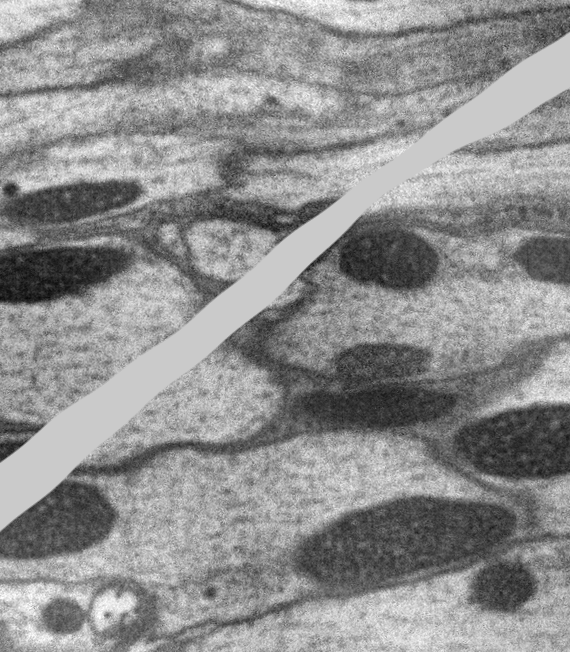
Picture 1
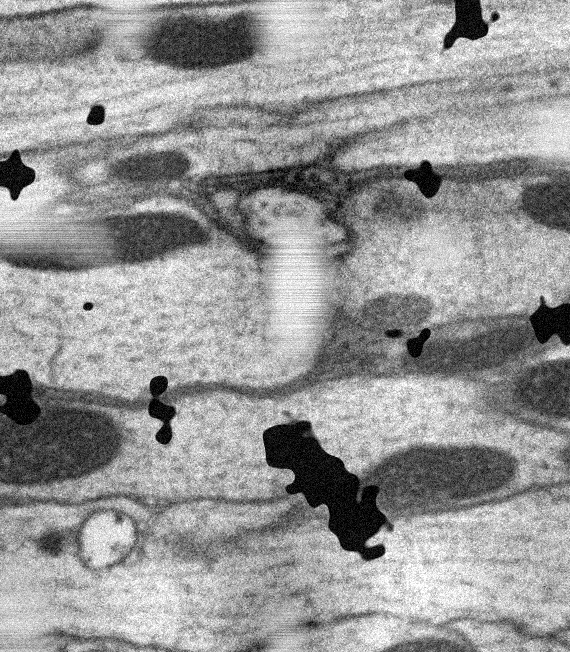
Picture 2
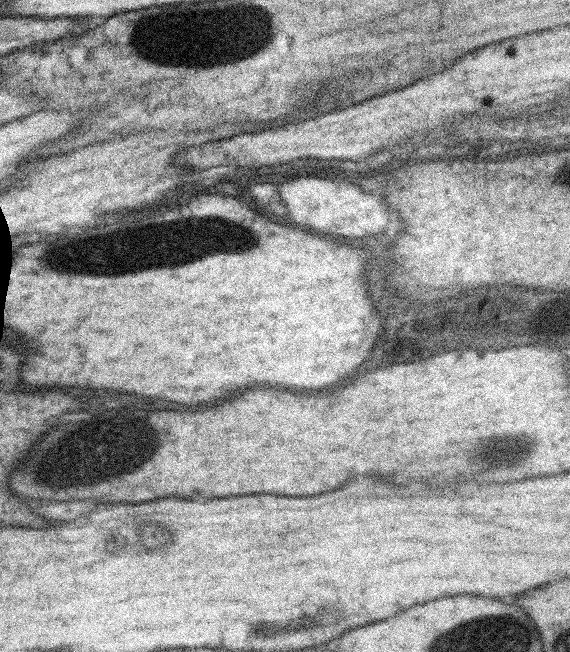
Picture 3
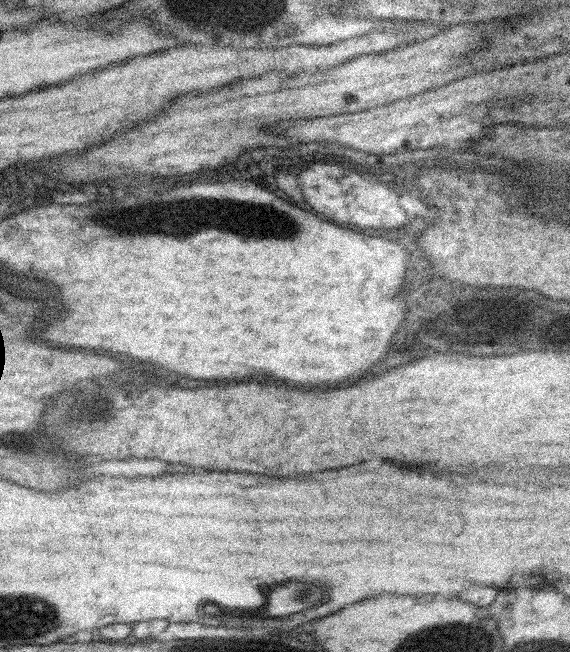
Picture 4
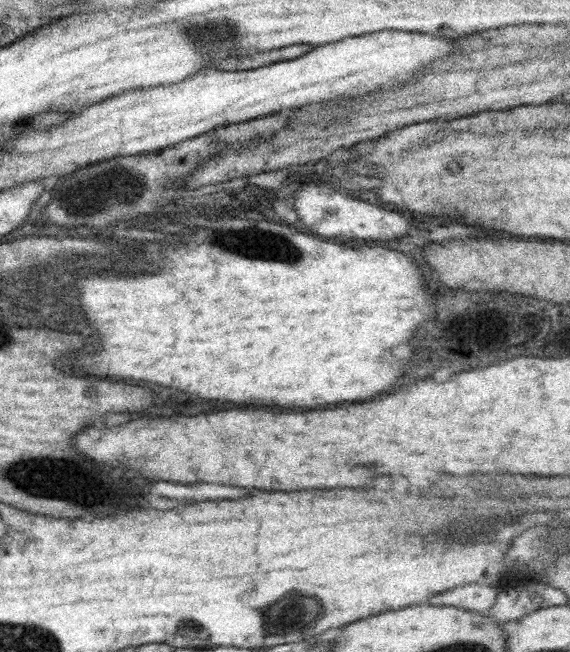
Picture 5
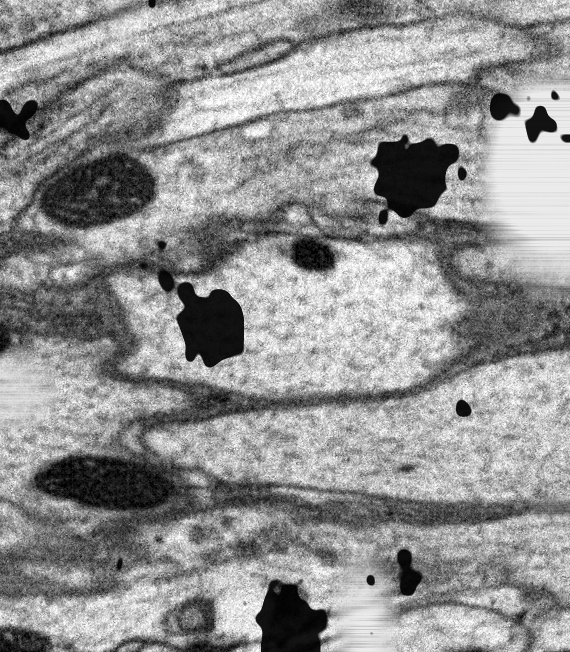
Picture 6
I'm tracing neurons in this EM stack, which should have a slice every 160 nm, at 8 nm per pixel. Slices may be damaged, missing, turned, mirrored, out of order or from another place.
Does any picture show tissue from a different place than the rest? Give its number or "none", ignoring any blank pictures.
none

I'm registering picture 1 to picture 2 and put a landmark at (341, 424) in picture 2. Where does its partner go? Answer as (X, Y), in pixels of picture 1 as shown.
(340, 476)

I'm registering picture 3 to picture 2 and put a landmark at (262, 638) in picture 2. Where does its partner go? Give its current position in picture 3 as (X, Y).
(311, 631)

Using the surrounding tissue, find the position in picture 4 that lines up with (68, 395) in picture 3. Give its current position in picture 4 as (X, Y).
(50, 356)

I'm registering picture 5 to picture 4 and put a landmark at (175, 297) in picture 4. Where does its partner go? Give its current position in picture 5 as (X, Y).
(158, 322)

